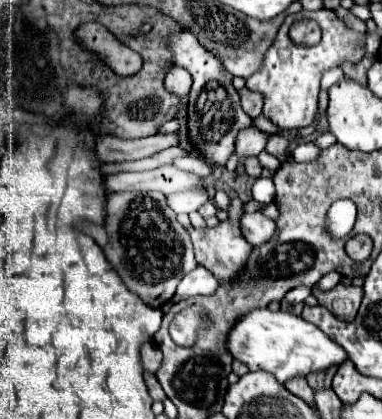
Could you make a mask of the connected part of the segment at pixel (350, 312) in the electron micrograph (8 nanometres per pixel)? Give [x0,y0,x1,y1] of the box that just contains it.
[312,283,362,321]

